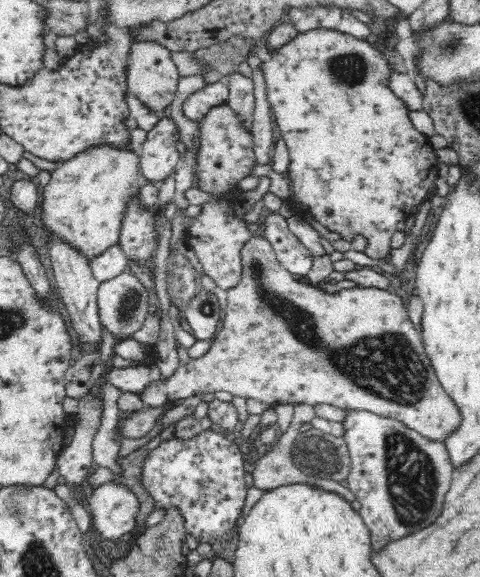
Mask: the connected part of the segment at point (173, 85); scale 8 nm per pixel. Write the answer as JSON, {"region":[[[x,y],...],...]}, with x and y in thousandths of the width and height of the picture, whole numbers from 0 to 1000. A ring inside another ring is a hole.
{"region":[[[325,66],[306,69],[279,69],[263,99],[267,158],[279,161],[298,179],[304,179],[319,196],[335,196],[346,184],[354,184],[365,170],[371,151],[371,121],[358,106],[358,87],[342,80]]]}

